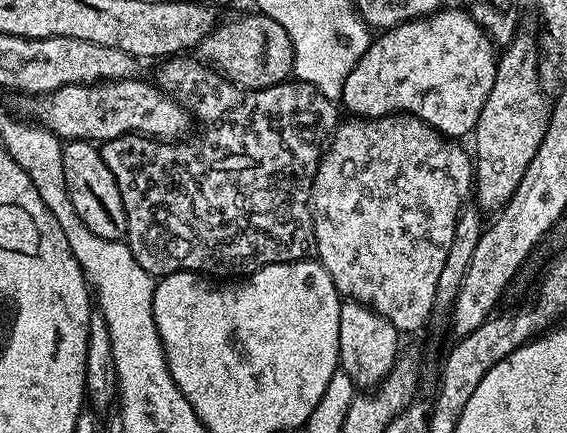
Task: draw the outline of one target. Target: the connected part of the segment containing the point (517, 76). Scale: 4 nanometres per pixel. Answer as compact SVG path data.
M517 34L512 43L499 53L494 86L476 123L474 200L488 214L499 212L511 200L538 146L542 146L542 138L548 129L550 100L544 97L544 92L540 89L540 72L536 69L536 58L538 62L537 41L535 44L530 37Z

